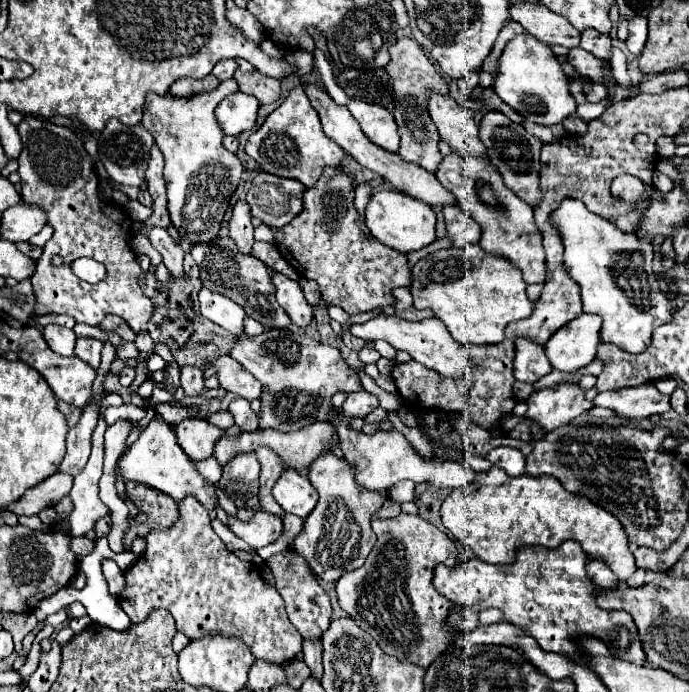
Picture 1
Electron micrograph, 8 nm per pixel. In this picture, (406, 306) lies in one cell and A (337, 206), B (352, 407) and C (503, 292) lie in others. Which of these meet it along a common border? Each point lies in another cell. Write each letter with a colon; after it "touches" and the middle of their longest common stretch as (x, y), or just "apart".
A: touches (394, 289)
B: apart
C: touches (416, 307)

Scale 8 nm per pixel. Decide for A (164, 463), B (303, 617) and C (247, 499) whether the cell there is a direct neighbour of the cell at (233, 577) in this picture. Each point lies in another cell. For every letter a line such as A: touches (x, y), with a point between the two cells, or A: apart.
A: touches (197, 497)
B: touches (288, 615)
C: apart

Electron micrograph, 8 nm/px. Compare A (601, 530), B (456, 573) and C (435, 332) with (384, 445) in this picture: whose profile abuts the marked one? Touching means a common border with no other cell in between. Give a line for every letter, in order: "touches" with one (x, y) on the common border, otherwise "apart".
A: touches (462, 486)
B: apart
C: apart

